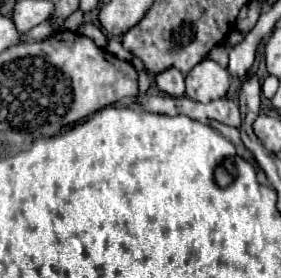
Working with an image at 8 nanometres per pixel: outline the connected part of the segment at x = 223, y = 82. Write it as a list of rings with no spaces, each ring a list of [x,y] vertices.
[[[204,59],[186,75],[186,97],[208,103],[226,95],[230,75],[216,61]]]

